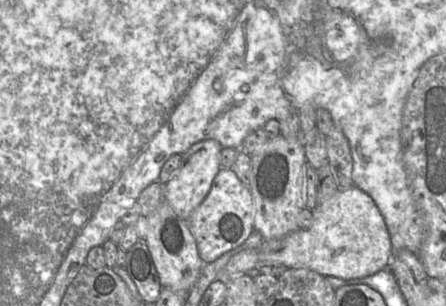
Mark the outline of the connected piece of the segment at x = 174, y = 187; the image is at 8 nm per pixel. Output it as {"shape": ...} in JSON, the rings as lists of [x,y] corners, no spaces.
{"shape":[[[213,139],[193,144],[182,153],[181,164],[177,172],[167,183],[163,184],[163,202],[167,203],[180,218],[188,220],[209,193],[212,182],[221,169],[220,151],[222,148],[219,142]]]}

